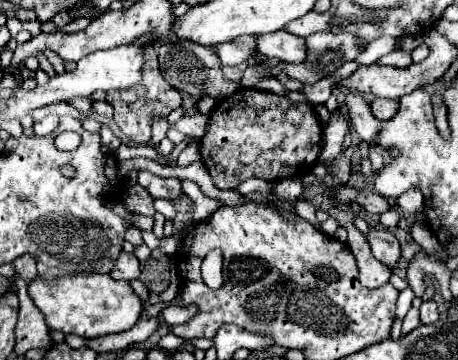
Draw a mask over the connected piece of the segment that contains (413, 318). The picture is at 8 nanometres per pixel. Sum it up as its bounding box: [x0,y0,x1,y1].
[402,307,418,335]

